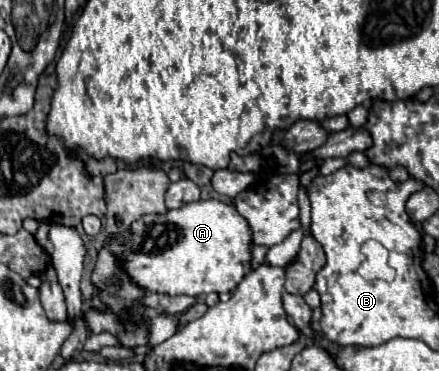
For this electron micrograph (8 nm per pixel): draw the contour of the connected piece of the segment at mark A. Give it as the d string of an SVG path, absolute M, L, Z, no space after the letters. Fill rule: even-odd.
M217 199L185 203L179 209L169 209L161 215L143 215L131 223L131 227L115 237L111 237L109 253L121 263L121 269L131 277L131 281L147 293L165 295L207 295L207 293L229 293L241 279L249 273L251 263L249 245L249 223L237 213L233 205L221 203Z

